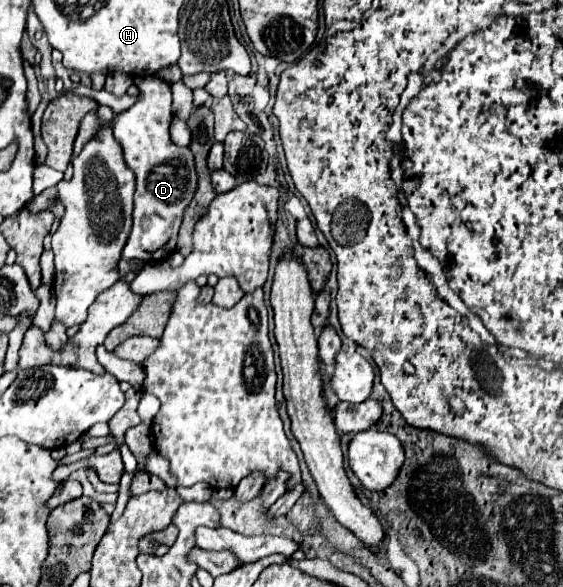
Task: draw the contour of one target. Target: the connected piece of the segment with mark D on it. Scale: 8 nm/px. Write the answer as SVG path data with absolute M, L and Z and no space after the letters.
M155 75L137 77L135 83L143 97L133 107L117 115L117 121L113 125L113 135L121 143L125 165L135 173L137 179L133 229L121 257L165 261L171 255L171 241L175 251L181 215L197 189L195 163L189 147L179 147L169 139L169 123L173 119L169 85L159 81Z

